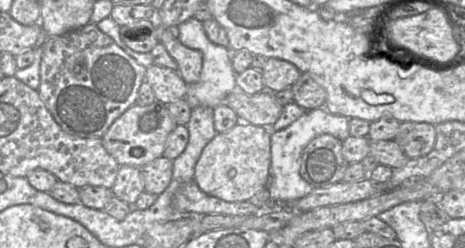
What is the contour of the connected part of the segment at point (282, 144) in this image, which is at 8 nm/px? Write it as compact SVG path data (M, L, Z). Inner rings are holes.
M324 107L306 111L300 118L280 131L271 131L271 165L268 191L272 202L290 204L307 196L314 189L300 174L301 155L304 148L315 137L330 134L341 141L350 136L349 118L334 115Z

